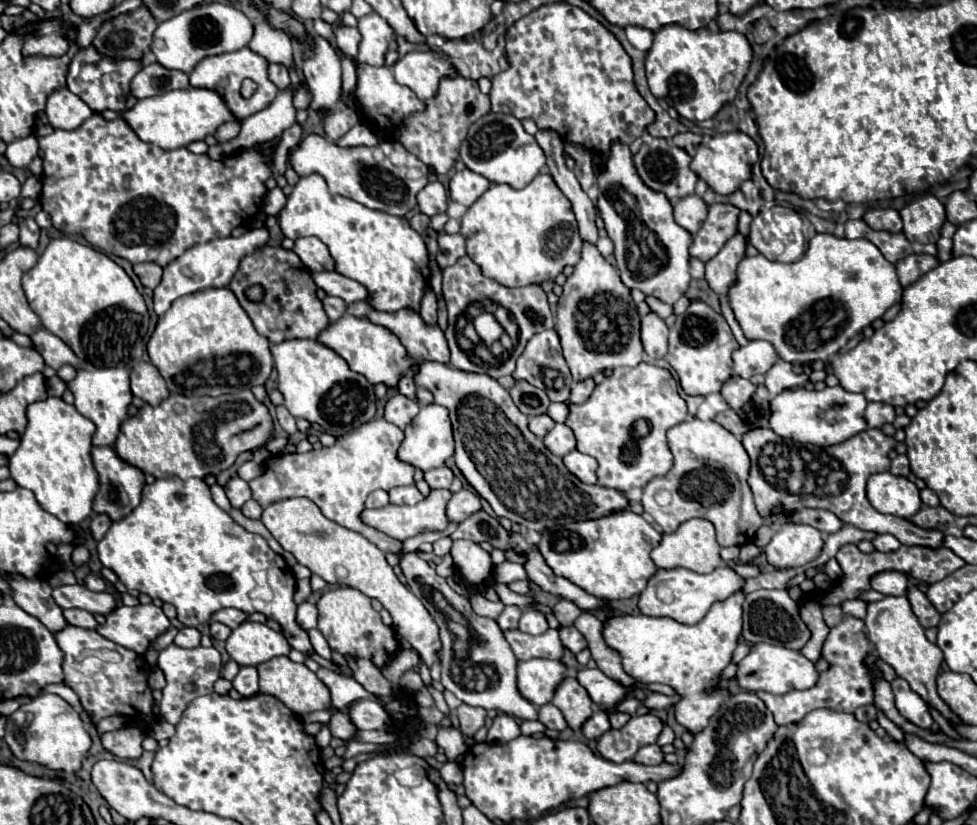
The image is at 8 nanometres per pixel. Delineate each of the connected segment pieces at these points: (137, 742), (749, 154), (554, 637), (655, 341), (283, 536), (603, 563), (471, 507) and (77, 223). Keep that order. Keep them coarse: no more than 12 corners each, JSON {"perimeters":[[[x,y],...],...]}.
{"perimeters":[[[127,724],[101,736],[119,760],[139,760],[146,736]],[[715,134],[691,170],[717,194],[733,194],[759,160],[753,138]],[[559,630],[503,632],[517,660],[563,658]],[[655,312],[641,318],[649,358],[667,354],[669,328]],[[309,498],[261,522],[327,584],[389,610],[429,668],[437,624],[373,542],[325,518]],[[631,510],[537,546],[597,598],[641,594],[661,532]],[[459,490],[449,500],[449,522],[481,510],[475,492]],[[39,136],[63,234],[167,266],[247,224],[271,166],[143,142]]]}

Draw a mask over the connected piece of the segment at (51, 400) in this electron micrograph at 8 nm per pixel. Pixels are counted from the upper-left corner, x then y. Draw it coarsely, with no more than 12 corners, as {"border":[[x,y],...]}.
{"border":[[63,398],[27,408],[11,478],[65,524],[91,516],[95,424]]}

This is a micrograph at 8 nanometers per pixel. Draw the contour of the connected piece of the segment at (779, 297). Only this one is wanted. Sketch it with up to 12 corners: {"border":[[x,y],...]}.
{"border":[[865,238],[745,256],[727,298],[787,362],[837,354],[901,302]]}

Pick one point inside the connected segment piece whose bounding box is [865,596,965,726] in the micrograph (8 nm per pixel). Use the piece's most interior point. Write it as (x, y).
(899, 639)

